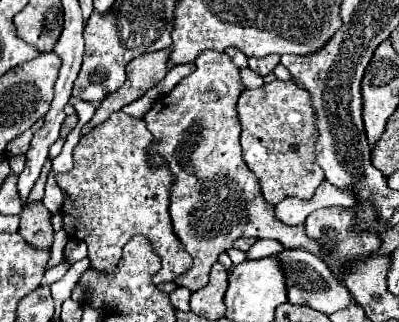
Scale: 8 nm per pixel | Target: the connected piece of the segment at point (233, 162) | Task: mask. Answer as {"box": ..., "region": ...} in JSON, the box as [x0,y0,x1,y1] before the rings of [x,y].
{"box":[145,51,321,291],"region":[[[219,51],[201,53],[195,65],[197,69],[171,93],[157,99],[153,109],[145,115],[145,123],[157,141],[151,149],[151,161],[167,161],[175,175],[169,207],[173,229],[185,251],[193,257],[193,267],[179,275],[175,283],[189,291],[205,287],[219,253],[231,249],[239,237],[267,237],[279,241],[283,247],[303,247],[321,257],[319,243],[305,235],[303,225],[289,227],[273,215],[273,205],[261,197],[257,177],[241,159],[237,97],[245,87],[239,69],[231,63],[227,53]]]}

